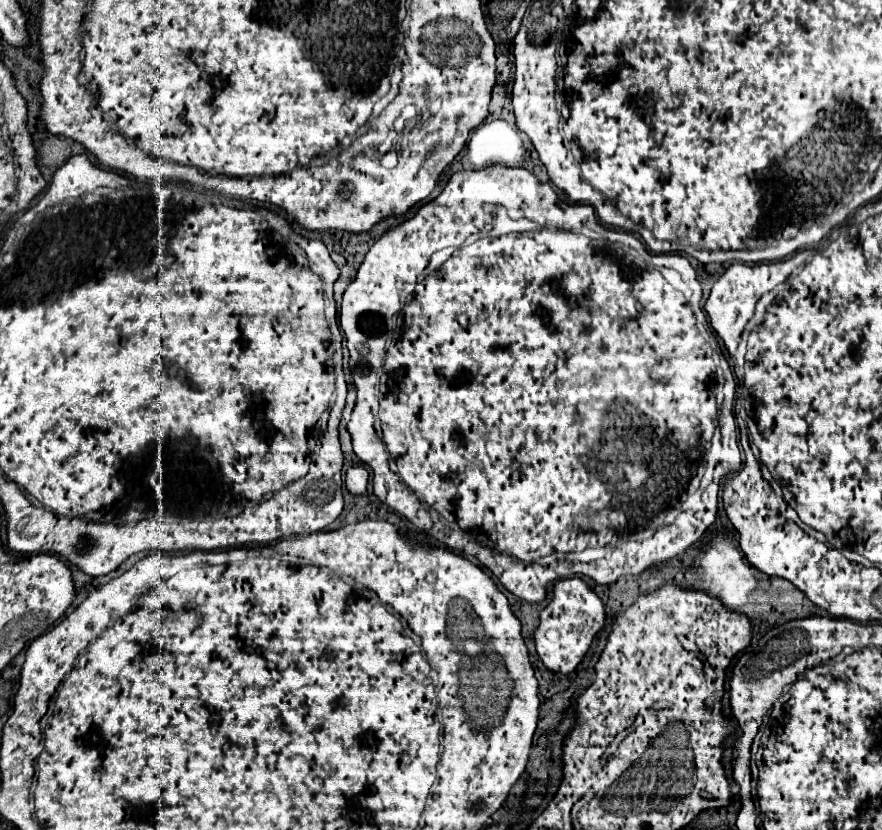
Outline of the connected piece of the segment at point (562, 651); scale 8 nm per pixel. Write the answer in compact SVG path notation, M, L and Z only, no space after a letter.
M580 578L558 580L552 590L552 600L540 612L540 624L534 630L536 652L544 666L560 674L570 674L588 652L598 630L604 626L604 618L606 614L602 600Z

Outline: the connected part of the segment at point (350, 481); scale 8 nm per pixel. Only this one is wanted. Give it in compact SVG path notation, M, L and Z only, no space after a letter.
M350 466L346 470L346 488L352 494L364 494L366 492L366 484L368 484L368 472L364 466Z

